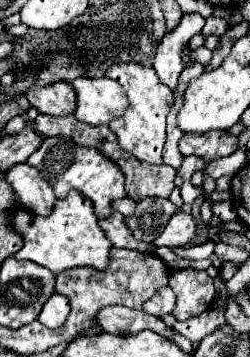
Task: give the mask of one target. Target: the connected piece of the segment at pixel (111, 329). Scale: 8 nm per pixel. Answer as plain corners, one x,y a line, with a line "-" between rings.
122,305
104,307
98,313
98,323
108,333
122,335
122,333
138,333
140,329
150,329
166,339
174,337
174,329
170,325
166,325
160,317
146,315
144,311
136,311
136,309
126,309

